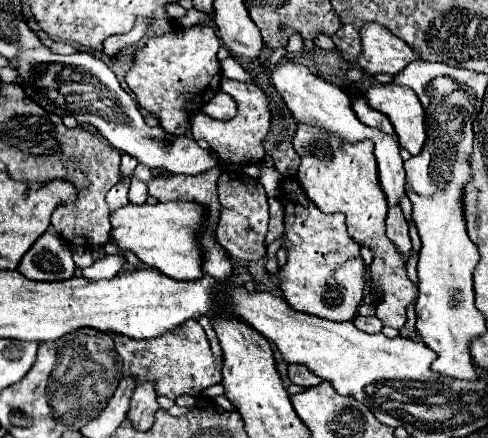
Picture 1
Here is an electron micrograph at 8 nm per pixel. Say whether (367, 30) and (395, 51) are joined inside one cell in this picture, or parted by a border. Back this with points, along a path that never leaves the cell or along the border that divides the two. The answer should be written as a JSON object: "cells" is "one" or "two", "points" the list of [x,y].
{"cells":"one","points":[[383,41],[393,53]]}

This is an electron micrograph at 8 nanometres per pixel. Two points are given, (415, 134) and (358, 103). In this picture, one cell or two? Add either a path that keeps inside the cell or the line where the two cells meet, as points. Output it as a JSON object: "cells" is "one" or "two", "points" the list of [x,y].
{"cells":"two","points":[[363,96],[367,99],[371,108],[382,112],[389,118],[395,133]]}

